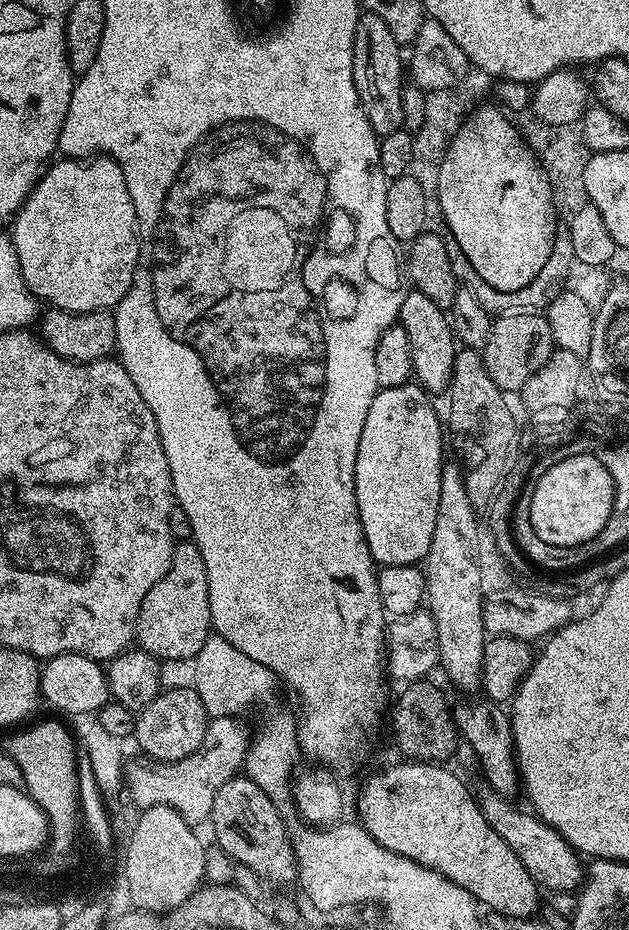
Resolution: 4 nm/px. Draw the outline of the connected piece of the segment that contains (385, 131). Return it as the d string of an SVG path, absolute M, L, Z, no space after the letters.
M361 11L358 26L354 30L354 50L352 51L352 69L354 86L370 126L377 137L384 137L403 129L402 96L406 85L406 64L400 61L402 46L390 34L390 26L378 18L378 14Z

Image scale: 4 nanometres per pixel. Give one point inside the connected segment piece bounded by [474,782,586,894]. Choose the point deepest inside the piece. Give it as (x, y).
(551, 860)

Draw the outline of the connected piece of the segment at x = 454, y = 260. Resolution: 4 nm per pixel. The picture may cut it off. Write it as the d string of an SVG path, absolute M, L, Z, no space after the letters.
M566 226L557 227L552 253L550 258L546 258L546 266L542 266L542 270L538 270L538 278L534 278L534 282L530 282L530 286L526 286L522 290L500 292L496 288L491 288L477 272L469 269L466 254L462 254L462 246L458 246L458 242L451 234L444 236L444 245L446 246L446 254L450 254L450 262L455 266L457 281L463 287L469 288L474 294L474 298L478 298L480 305L493 314L547 309L551 301L566 288L569 283L567 282L568 275L571 274L572 268L574 269L576 264L574 246L570 242L570 230Z

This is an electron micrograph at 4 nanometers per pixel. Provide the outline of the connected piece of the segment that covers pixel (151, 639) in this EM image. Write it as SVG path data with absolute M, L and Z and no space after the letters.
M191 540L173 543L172 565L162 578L158 578L158 582L154 582L154 586L150 586L150 594L142 598L136 619L135 643L161 662L192 662L213 632L206 562L202 562L202 554Z

